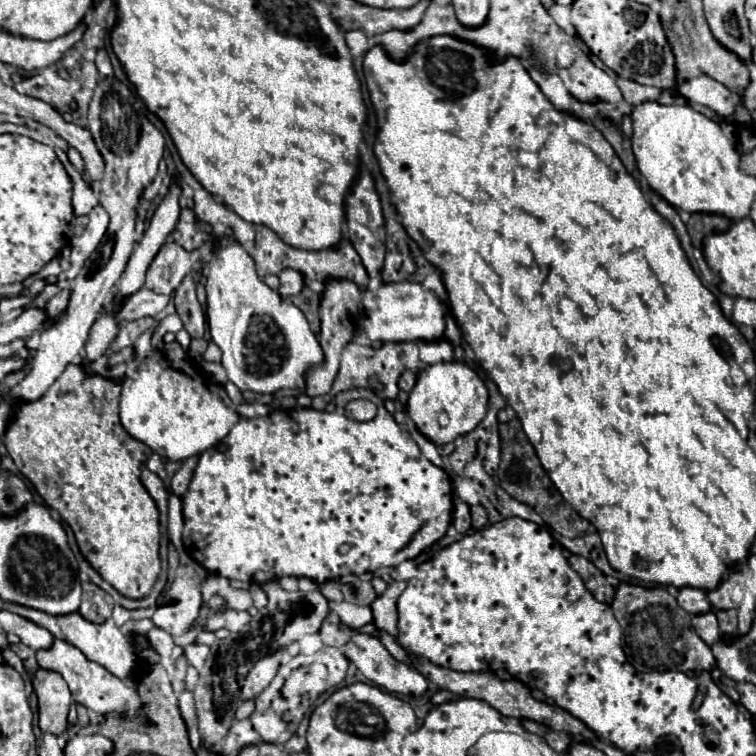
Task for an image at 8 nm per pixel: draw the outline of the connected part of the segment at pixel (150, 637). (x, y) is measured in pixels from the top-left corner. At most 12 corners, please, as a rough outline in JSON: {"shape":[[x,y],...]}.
{"shape":[[153,628],[147,644],[163,658],[171,656],[173,638]]}

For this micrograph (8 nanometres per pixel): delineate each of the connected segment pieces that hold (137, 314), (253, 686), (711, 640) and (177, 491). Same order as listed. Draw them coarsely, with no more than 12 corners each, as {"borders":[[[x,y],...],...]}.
{"borders":[[[147,288],[123,300],[121,320],[161,318],[169,296]],[[283,652],[259,660],[245,678],[243,700],[257,698],[281,664]],[[711,612],[693,616],[691,624],[705,644],[715,646],[721,638]],[[197,456],[187,458],[171,480],[175,496],[183,498],[189,490]]]}

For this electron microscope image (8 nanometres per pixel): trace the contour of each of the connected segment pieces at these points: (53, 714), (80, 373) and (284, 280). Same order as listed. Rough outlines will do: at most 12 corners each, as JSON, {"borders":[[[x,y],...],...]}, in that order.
{"borders":[[[37,668],[29,674],[55,736],[67,728],[75,702],[61,674]],[[69,366],[1,442],[121,596],[161,574],[151,448]],[[293,270],[277,274],[281,298],[297,296],[305,280]]]}

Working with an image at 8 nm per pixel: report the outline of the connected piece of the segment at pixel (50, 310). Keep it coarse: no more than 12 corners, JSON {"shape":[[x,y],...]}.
{"shape":[[61,290],[45,304],[49,320],[57,318],[67,306],[69,290]]}

